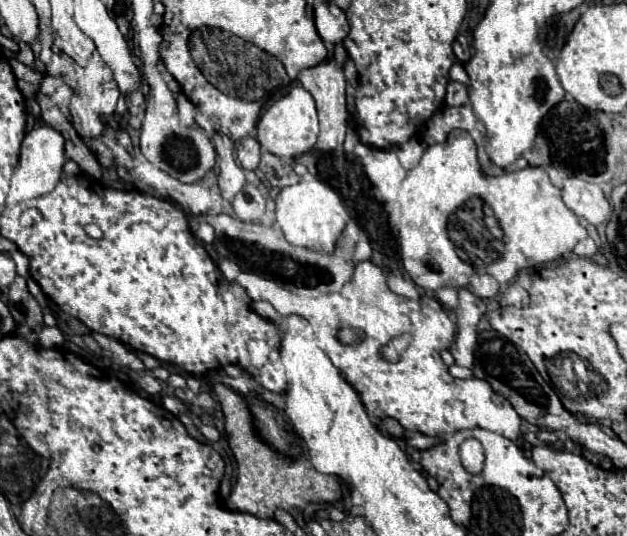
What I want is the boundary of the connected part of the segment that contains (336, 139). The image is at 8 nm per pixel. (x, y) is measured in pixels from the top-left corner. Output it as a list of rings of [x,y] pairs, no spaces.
[[[324,61],[316,67],[304,69],[300,73],[300,83],[308,93],[314,97],[316,109],[318,109],[318,121],[320,121],[320,133],[316,141],[316,149],[320,151],[334,151],[342,145],[344,133],[346,133],[346,89],[344,89],[344,75],[332,67],[330,61]]]

